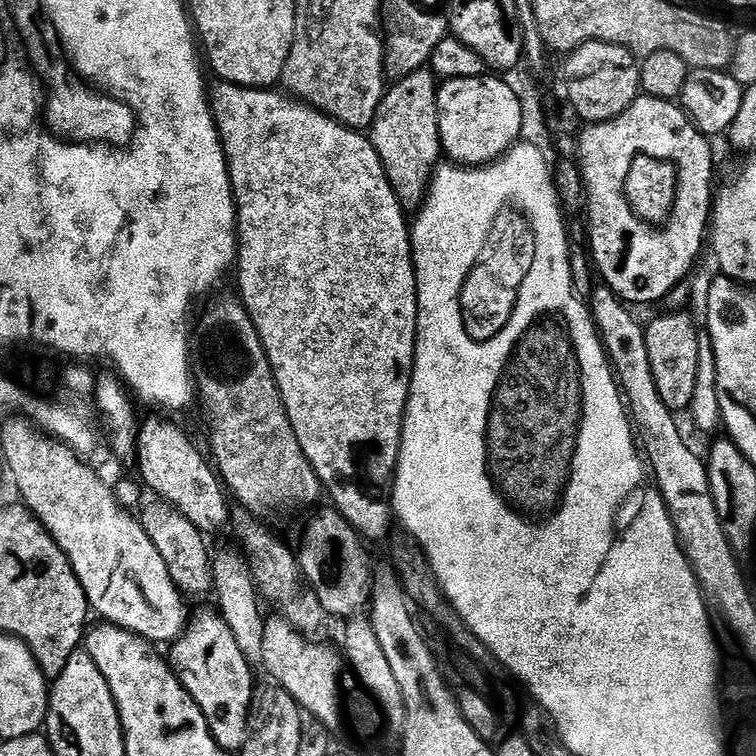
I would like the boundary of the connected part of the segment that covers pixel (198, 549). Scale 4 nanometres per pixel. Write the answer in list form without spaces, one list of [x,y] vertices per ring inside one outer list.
[[[161,500],[153,501],[143,508],[138,519],[158,552],[162,554],[162,562],[166,562],[166,570],[170,570],[174,586],[188,598],[200,596],[203,592],[211,593],[213,557],[210,554],[208,556],[205,535],[172,504]]]

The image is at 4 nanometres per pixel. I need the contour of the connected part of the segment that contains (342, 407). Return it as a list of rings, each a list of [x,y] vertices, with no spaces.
[[[219,78],[213,79],[207,85],[208,103],[212,110],[212,121],[216,124],[216,133],[220,135],[220,141],[224,144],[224,157],[228,159],[228,177],[232,183],[232,196],[236,199],[236,226],[238,229],[238,255],[234,265],[235,271],[240,271],[240,293],[239,299],[242,301],[244,309],[250,314],[258,334],[262,338],[262,346],[268,355],[268,361],[272,367],[272,372],[276,375],[276,385],[282,394],[282,402],[286,406],[286,414],[290,418],[290,426],[294,426],[294,434],[298,434],[298,446],[302,446],[302,454],[314,466],[318,474],[323,491],[332,495],[331,503],[334,508],[351,524],[361,537],[370,540],[380,540],[389,535],[390,527],[388,523],[393,523],[394,509],[390,503],[392,499],[392,486],[396,478],[396,463],[400,457],[400,443],[404,433],[404,411],[408,405],[408,395],[410,395],[410,382],[412,381],[412,371],[414,370],[414,358],[416,357],[416,327],[418,326],[418,294],[416,293],[416,271],[412,261],[412,237],[410,235],[410,220],[407,220],[406,210],[400,204],[399,198],[394,194],[394,190],[388,181],[386,170],[374,150],[371,139],[363,131],[346,128],[339,124],[337,120],[331,120],[324,113],[308,107],[302,102],[289,98],[276,90],[265,90],[263,88],[244,88],[240,84],[231,84],[229,80]]]

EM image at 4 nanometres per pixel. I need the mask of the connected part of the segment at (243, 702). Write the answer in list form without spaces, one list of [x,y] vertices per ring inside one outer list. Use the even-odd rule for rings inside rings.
[[[193,611],[171,648],[172,653],[167,653],[166,659],[190,698],[194,698],[194,702],[202,710],[217,746],[225,748],[230,754],[239,753],[248,741],[250,731],[254,668],[248,664],[247,658],[238,648],[230,626],[219,611]]]

